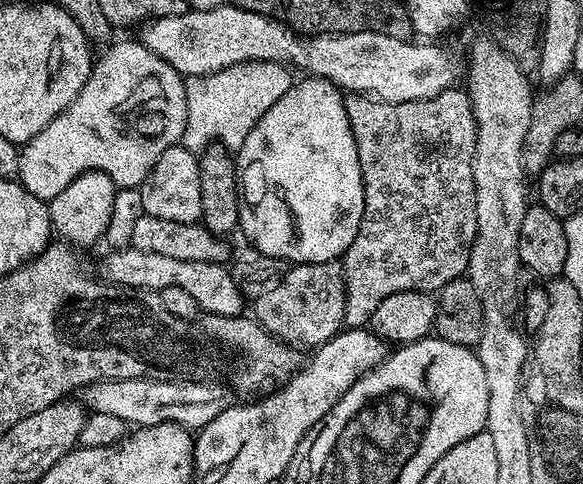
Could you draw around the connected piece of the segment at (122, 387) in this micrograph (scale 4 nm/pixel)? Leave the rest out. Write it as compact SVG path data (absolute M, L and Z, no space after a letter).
M119 379L96 381L85 386L83 404L86 410L103 415L115 415L133 427L146 425L181 425L190 431L200 431L215 415L229 408L230 390L213 379L191 381L152 381L151 379Z

